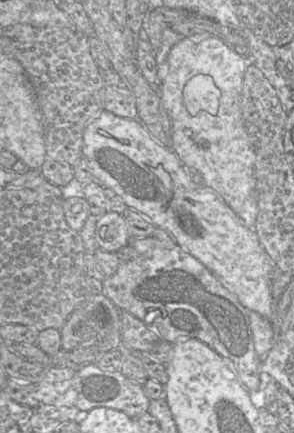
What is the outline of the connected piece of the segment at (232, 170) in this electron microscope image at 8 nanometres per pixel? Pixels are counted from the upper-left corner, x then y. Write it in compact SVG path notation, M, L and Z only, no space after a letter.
M200 33L182 37L170 50L167 62L168 71L160 84L160 98L171 120L171 149L186 168L196 169L201 174L204 185L213 189L247 227L254 228L258 213L255 152L241 110L242 85L249 60L218 37Z

